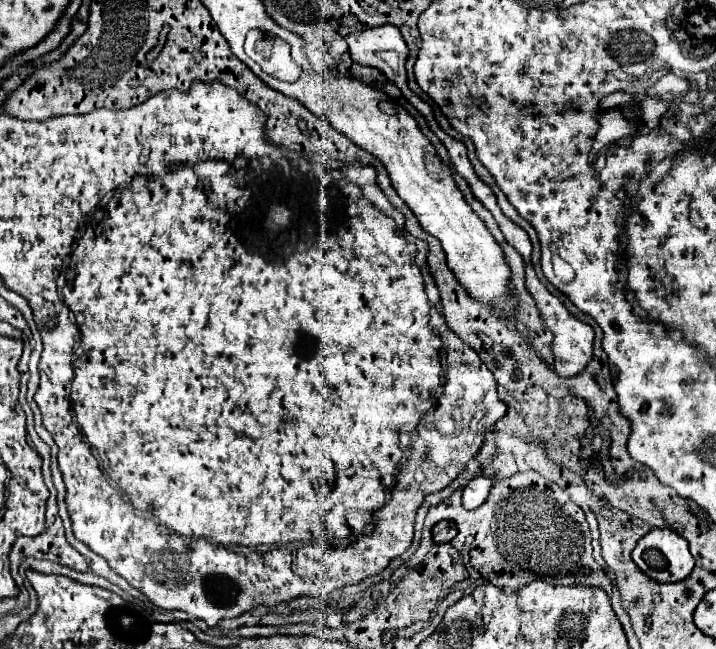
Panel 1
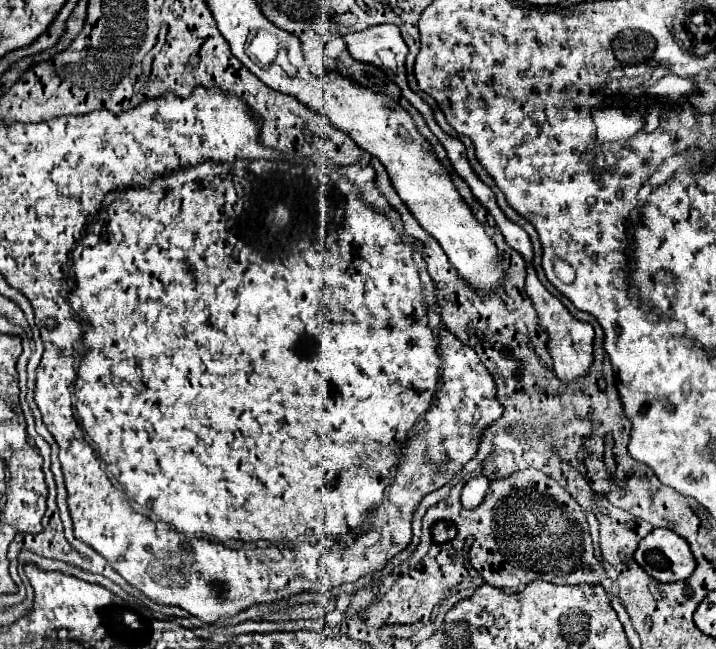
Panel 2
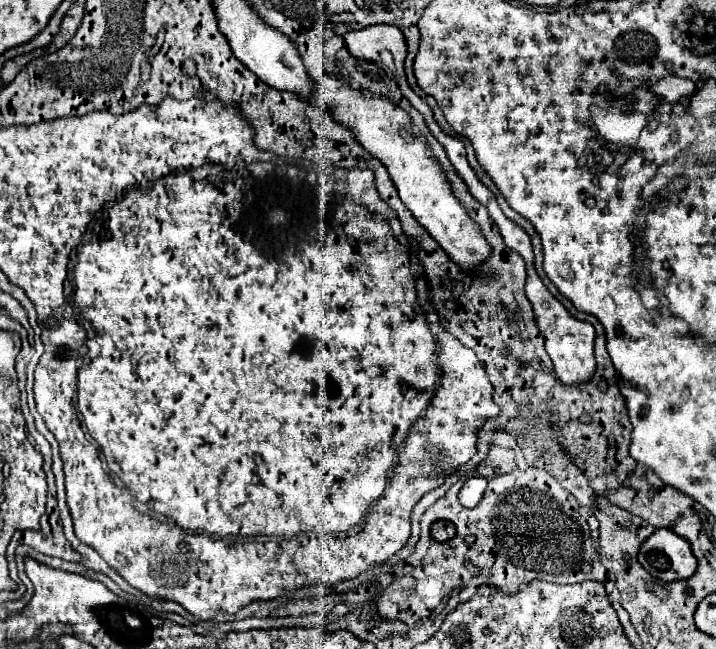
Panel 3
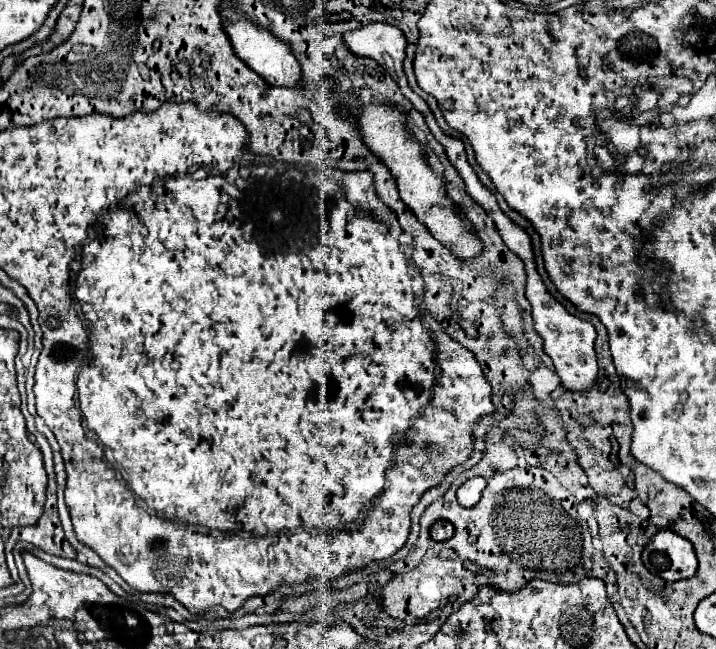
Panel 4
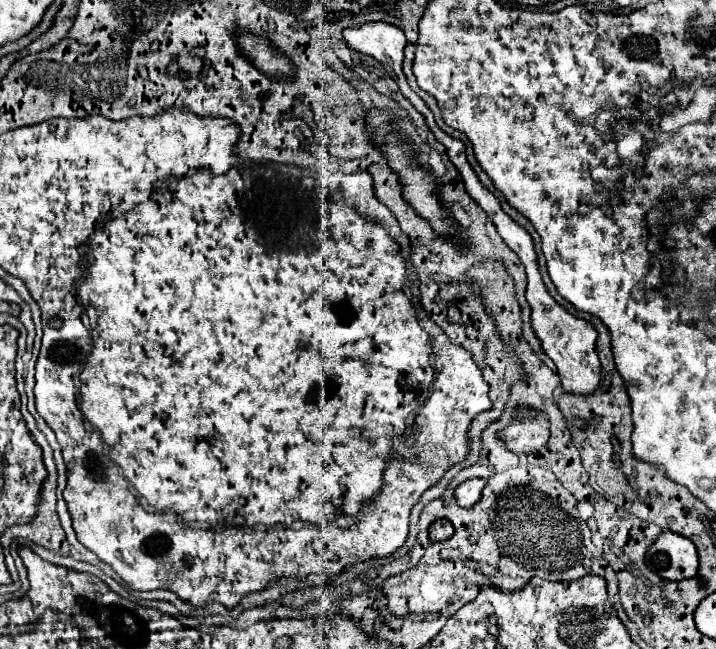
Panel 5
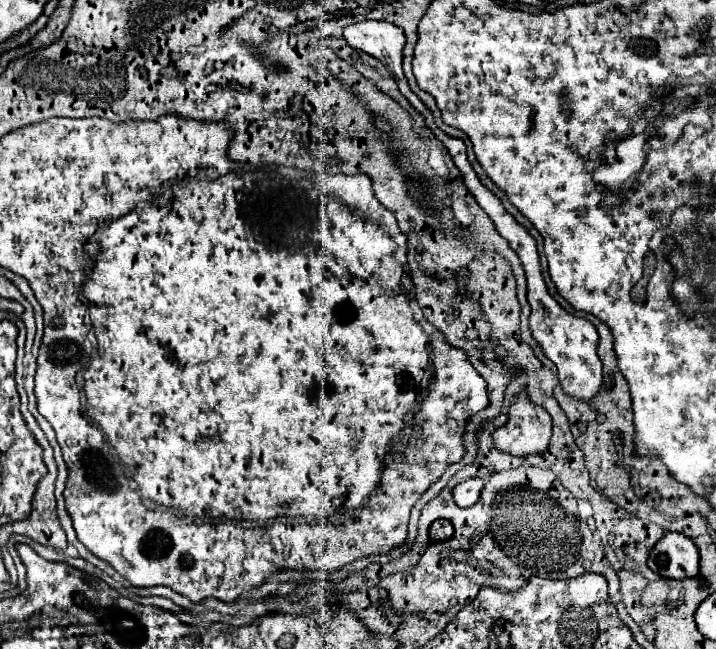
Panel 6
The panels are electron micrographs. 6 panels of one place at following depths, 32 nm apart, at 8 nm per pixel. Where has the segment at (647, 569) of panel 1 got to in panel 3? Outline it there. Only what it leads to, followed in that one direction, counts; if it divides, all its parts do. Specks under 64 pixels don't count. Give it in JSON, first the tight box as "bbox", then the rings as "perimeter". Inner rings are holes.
{"bbox":[638,528,696,582],"perimeter":[[[658,528],[644,540],[638,560],[648,574],[662,582],[686,580],[696,572],[696,558],[688,540],[666,528]]]}

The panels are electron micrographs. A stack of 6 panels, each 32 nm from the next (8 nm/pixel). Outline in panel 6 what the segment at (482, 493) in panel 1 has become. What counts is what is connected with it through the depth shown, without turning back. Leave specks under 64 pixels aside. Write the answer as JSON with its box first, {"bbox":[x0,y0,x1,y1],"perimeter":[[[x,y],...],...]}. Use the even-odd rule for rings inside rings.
{"bbox":[454,478,484,508],"perimeter":[[[472,478],[472,480],[464,480],[454,488],[454,500],[460,508],[468,508],[472,504],[478,502],[480,492],[484,488],[484,480],[482,478]]]}

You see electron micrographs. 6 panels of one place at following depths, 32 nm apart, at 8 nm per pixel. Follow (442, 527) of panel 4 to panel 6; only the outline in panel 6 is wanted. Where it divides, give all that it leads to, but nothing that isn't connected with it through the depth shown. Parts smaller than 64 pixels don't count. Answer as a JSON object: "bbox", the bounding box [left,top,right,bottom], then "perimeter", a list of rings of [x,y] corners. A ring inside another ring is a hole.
{"bbox":[430,520,452,542],"perimeter":[[[436,520],[432,522],[430,526],[430,540],[432,542],[440,542],[440,540],[446,540],[452,536],[452,524],[448,520]]]}

